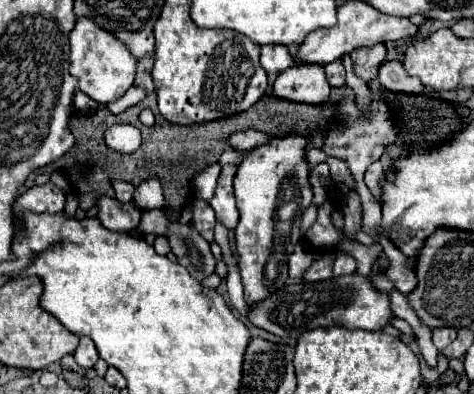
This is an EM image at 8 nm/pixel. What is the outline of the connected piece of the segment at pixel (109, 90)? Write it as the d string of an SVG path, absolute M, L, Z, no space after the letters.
M78 18L76 28L70 34L70 72L78 78L78 88L84 94L100 104L108 104L122 98L124 92L134 84L136 60L124 44L112 38L112 34L100 30L94 26L94 22L88 22L88 18Z

